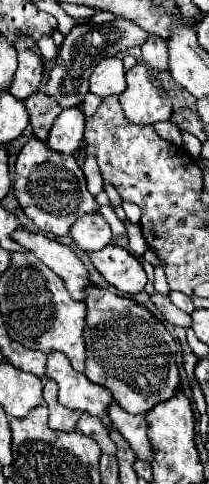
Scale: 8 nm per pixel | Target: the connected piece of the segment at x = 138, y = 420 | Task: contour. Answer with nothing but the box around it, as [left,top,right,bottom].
[107,402,153,462]

